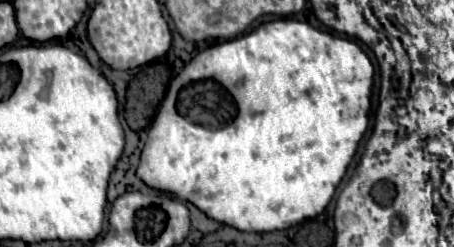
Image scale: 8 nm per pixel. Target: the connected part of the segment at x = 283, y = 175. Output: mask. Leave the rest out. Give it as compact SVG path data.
M274 19L259 25L253 31L219 43L208 46L205 51L193 57L191 63L185 65L185 69L171 81L167 95L159 107L159 113L147 133L145 147L141 151L141 163L137 167L137 177L159 191L173 193L189 203L193 203L197 209L201 209L207 217L231 225L239 231L277 231L287 229L291 225L297 225L305 219L313 219L319 213L325 211L327 203L331 201L337 185L341 183L347 165L351 163L359 141L367 131L371 107L371 94L373 87L374 67L369 57L363 53L363 49L349 39L333 37L329 33L323 33L315 29L309 22L287 19Z

